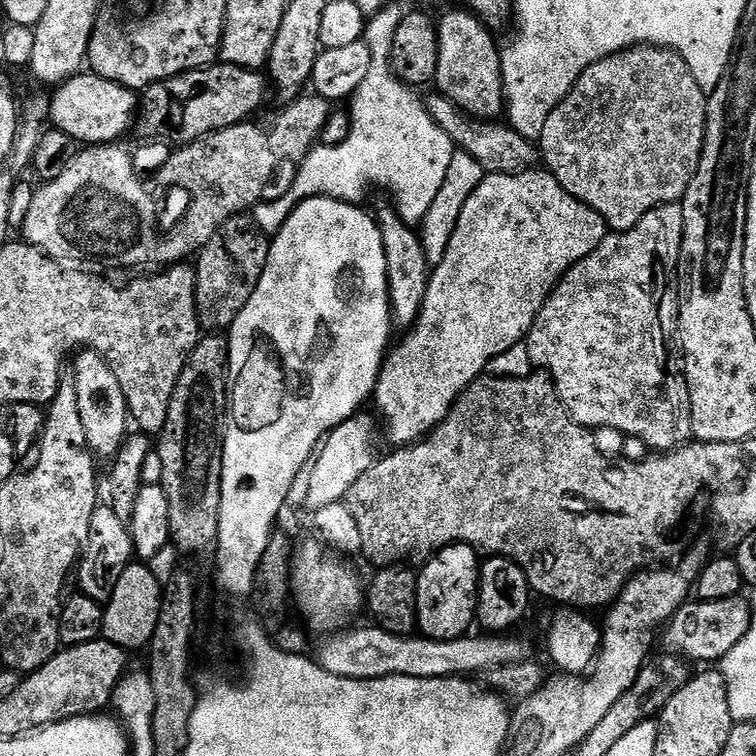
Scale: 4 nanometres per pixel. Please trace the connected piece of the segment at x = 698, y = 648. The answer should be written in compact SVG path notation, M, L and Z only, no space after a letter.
M731 596L725 600L697 599L696 604L686 602L674 613L663 629L664 644L669 653L681 657L685 661L712 660L719 662L742 638L746 638L746 630L750 630L750 622L754 612L750 605L740 596Z

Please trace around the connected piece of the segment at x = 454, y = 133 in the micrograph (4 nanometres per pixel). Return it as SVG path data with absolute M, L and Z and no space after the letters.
M433 94L425 99L425 108L439 127L446 131L447 136L461 151L468 152L487 175L506 173L512 175L518 172L529 171L538 162L538 152L529 137L524 137L516 129L501 122L479 121L461 111L452 100Z

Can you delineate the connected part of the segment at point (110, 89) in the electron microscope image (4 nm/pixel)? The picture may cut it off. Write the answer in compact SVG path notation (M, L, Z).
M77 74L65 80L55 89L52 96L52 105L48 108L48 116L52 119L51 127L58 131L64 131L77 145L95 146L97 144L115 144L128 132L128 127L133 127L138 116L138 96L135 91L118 82L110 82L95 74Z

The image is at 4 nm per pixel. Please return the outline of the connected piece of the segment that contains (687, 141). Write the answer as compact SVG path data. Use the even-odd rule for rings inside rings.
M651 46L627 48L624 52L615 52L613 56L607 56L598 62L594 62L580 75L568 97L552 111L550 118L546 118L546 126L542 126L538 137L538 148L542 153L543 162L545 160L548 163L545 164L547 171L551 172L553 178L569 194L594 209L607 222L612 232L628 232L631 228L635 228L639 220L650 210L654 210L663 204L675 204L683 200L686 194L686 186L690 186L690 178L694 178L694 174L698 170L707 113L708 96L698 86L694 74L690 74L686 62L677 52Z

